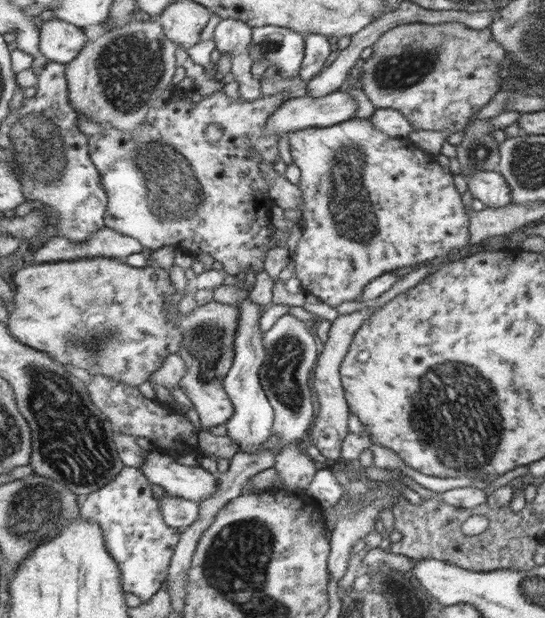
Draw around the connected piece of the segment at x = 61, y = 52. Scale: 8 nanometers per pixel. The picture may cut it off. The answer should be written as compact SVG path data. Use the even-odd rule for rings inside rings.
M50 19L44 22L40 29L39 47L44 56L56 62L72 62L88 42L88 36L82 28L65 20Z

